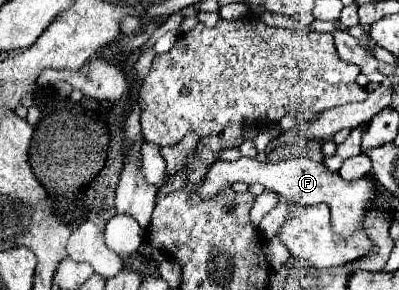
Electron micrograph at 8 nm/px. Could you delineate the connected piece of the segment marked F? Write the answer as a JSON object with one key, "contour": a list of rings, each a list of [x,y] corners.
{"contour":[[[238,158],[236,162],[228,162],[228,160],[218,160],[214,162],[204,180],[200,182],[200,186],[196,188],[198,196],[204,198],[212,198],[218,192],[222,192],[224,188],[232,186],[234,182],[246,182],[246,184],[262,184],[266,190],[292,200],[300,206],[312,206],[312,204],[328,204],[328,208],[332,210],[332,224],[334,230],[340,236],[350,236],[350,232],[354,232],[354,228],[358,228],[358,224],[362,224],[364,214],[366,214],[366,204],[370,204],[370,196],[374,196],[374,186],[370,180],[362,178],[362,180],[354,180],[354,182],[346,182],[338,176],[338,172],[330,172],[322,162],[314,162],[310,158],[290,158],[278,164],[268,164],[268,162],[260,162],[256,158]]]}

